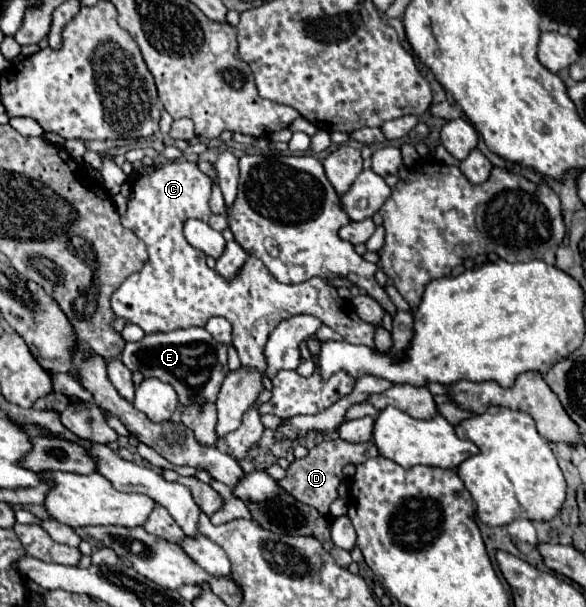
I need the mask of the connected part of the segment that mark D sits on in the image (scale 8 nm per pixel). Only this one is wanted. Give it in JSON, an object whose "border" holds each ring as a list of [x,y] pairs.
{"border":[[[324,439],[304,459],[294,459],[286,469],[286,477],[278,481],[278,485],[288,491],[296,501],[304,505],[312,505],[318,513],[328,515],[330,503],[338,497],[338,485],[342,483],[342,469],[344,465],[360,465],[372,457],[376,457],[376,445],[372,441],[366,443],[346,443],[342,439]]]}

